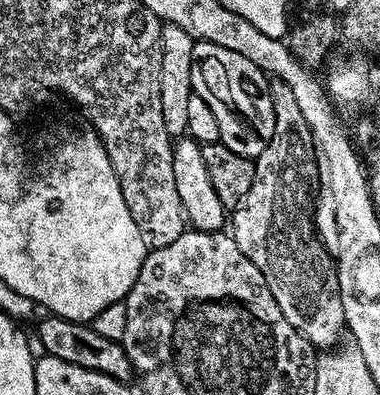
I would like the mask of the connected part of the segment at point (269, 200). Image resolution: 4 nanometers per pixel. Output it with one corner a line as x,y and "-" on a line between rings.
273,80
270,84
270,95
274,103
274,139
270,139
270,143
266,147
266,151
262,151
260,157
255,158
255,167
253,183
246,195
243,195
241,201
231,210
230,213
230,235
236,240
236,246
242,251
242,255
246,255
246,259
250,259
250,263
254,263
254,267
258,267
258,271
262,271
262,275
266,279
266,283
270,287
270,295
274,295
274,303
278,303
278,307
282,311
282,315
286,315
286,323
290,323
290,327
294,327
300,334
308,340
313,347
320,351
328,351
333,348
341,340
340,332
345,332
344,312
342,311
342,299
340,298
340,288
338,287
338,271
336,263
332,260
332,256
328,253
324,240
320,238
320,232
316,230
316,190
318,188
318,167
316,166
316,156
314,155
314,143
310,135
310,127
306,127
306,119
302,116
302,111
295,101
290,87
286,87
286,83
280,80

